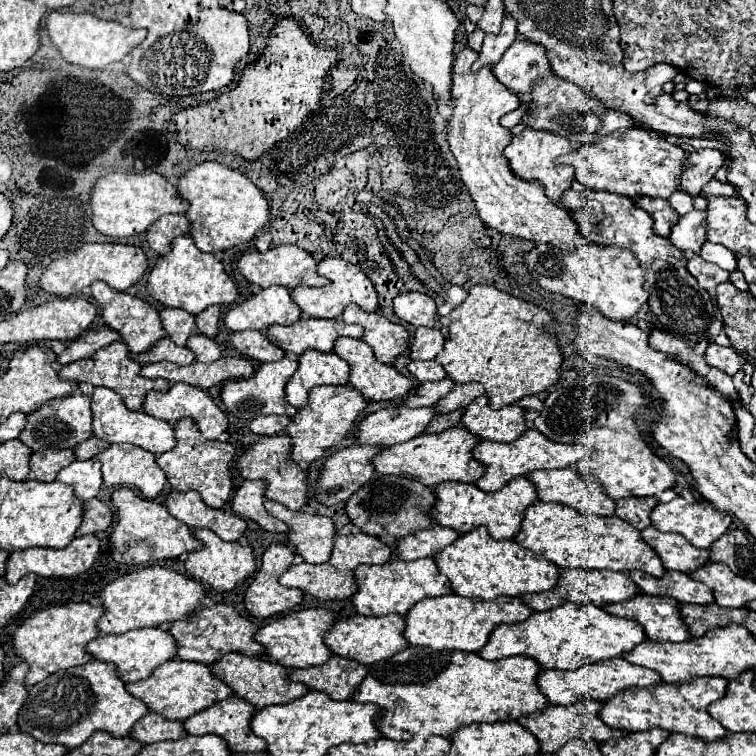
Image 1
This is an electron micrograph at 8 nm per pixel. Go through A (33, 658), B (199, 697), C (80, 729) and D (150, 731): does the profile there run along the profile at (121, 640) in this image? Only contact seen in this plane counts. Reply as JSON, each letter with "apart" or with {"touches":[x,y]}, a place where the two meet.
{"A":{"touches":[86,644]},"B":{"touches":[151,672]},"C":{"touches":[111,665]},"D":"apart"}

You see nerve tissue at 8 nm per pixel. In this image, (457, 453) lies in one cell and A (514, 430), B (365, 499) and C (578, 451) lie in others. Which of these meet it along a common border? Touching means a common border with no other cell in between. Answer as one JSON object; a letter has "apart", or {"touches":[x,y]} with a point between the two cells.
{"A":{"touches":[470,433]},"B":{"touches":[406,476]},"C":{"touches":[477,460]}}

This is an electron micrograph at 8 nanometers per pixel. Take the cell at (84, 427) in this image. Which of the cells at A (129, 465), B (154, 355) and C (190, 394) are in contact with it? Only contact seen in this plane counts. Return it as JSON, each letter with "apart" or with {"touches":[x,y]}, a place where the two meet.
{"A":"apart","B":"apart","C":"apart"}

